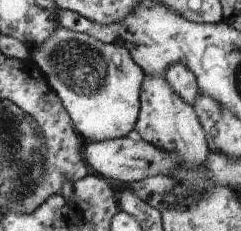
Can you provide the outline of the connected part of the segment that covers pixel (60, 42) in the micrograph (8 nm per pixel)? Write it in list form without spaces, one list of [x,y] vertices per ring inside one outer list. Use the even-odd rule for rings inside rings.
[[[56,22],[47,40],[28,50],[84,139],[90,142],[119,139],[135,130],[144,74],[126,47],[114,46],[111,41],[105,43]]]

